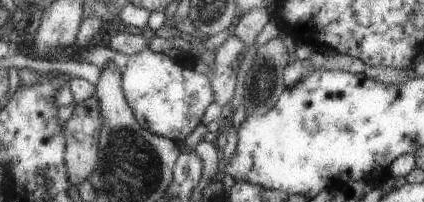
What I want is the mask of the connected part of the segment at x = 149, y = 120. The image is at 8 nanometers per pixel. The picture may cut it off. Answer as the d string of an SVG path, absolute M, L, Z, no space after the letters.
M149 50L140 51L130 56L128 64L122 69L123 88L126 100L129 101L137 120L151 133L165 136L178 144L182 144L192 131L202 123L206 108L214 102L212 80L205 73L193 69L189 62L174 59L166 53L153 53Z

